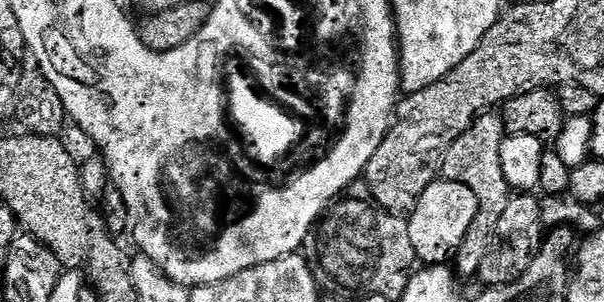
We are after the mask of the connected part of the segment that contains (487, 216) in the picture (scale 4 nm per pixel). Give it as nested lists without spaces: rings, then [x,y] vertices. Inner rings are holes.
[[[484,112],[476,118],[468,130],[463,131],[460,138],[443,155],[442,177],[448,182],[465,184],[469,192],[477,196],[477,216],[473,224],[469,224],[465,240],[461,240],[459,249],[453,255],[453,269],[456,275],[464,279],[465,277],[474,279],[481,264],[485,264],[485,256],[491,251],[497,220],[501,220],[513,193],[511,186],[505,180],[505,172],[501,172],[501,144],[504,137],[502,117],[495,112]]]

